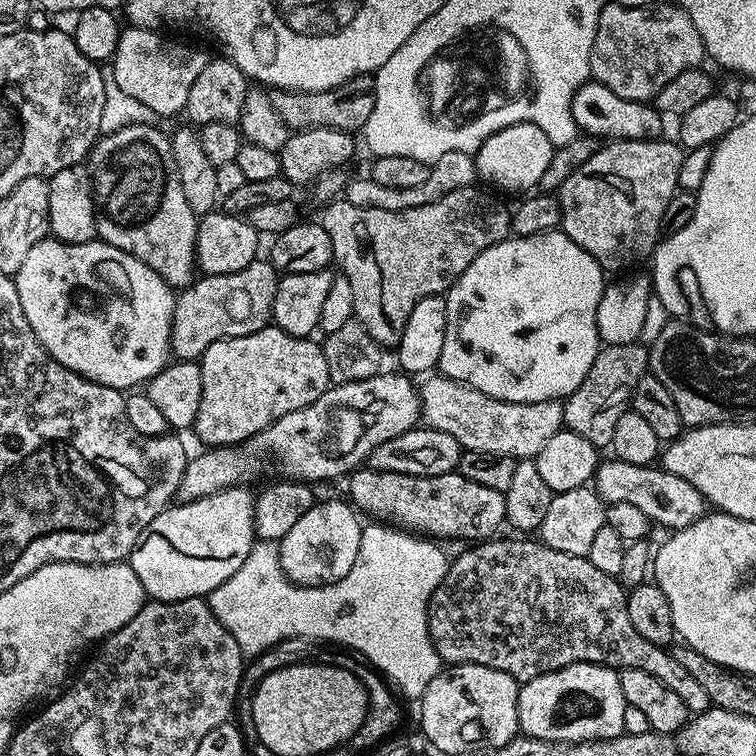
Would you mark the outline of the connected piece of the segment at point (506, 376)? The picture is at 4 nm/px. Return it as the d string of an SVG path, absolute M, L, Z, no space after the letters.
M562 230L555 232L543 232L537 236L518 236L498 242L490 246L470 266L466 266L457 280L452 283L452 287L446 293L446 342L442 342L442 354L438 365L438 372L441 376L449 376L452 380L457 380L460 384L468 384L474 390L486 394L495 400L505 400L506 402L546 402L547 400L563 401L578 386L582 386L582 378L590 374L590 366L594 366L594 358L600 353L602 341L598 332L598 322L595 315L598 314L599 300L602 298L606 285L606 273L596 259L578 242L574 242Z

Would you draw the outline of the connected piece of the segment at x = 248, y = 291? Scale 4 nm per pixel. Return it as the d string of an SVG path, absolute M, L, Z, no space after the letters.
M257 258L250 266L246 266L246 270L238 270L234 274L218 274L217 276L201 275L193 280L176 298L174 318L172 319L171 355L177 361L199 361L200 355L214 342L228 340L231 336L249 336L258 330L269 327L277 279L278 273L271 263L267 259Z

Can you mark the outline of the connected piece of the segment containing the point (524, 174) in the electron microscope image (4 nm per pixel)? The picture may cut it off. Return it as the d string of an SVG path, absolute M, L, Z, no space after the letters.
M528 121L516 123L491 135L475 151L477 177L483 183L488 182L502 190L521 191L520 193L533 191L546 172L555 149L556 146L538 126Z

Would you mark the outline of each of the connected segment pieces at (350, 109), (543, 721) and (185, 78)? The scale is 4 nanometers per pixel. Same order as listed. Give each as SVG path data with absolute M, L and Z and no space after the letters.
M366 75L355 76L342 86L325 92L289 92L287 88L277 88L269 91L268 97L274 110L278 110L278 118L282 118L282 122L286 122L290 130L326 126L356 134L363 130L366 118L370 118L370 110L374 110L375 93L375 79L371 75Z
M571 664L550 674L542 674L533 680L523 681L518 694L520 732L534 738L546 738L550 742L586 742L623 736L625 730L622 718L627 709L628 704L622 698L619 671L601 664Z
M125 27L118 38L116 55L110 61L112 74L121 90L148 106L156 118L183 113L190 86L194 86L210 59L209 53L202 49L164 34L154 28Z

